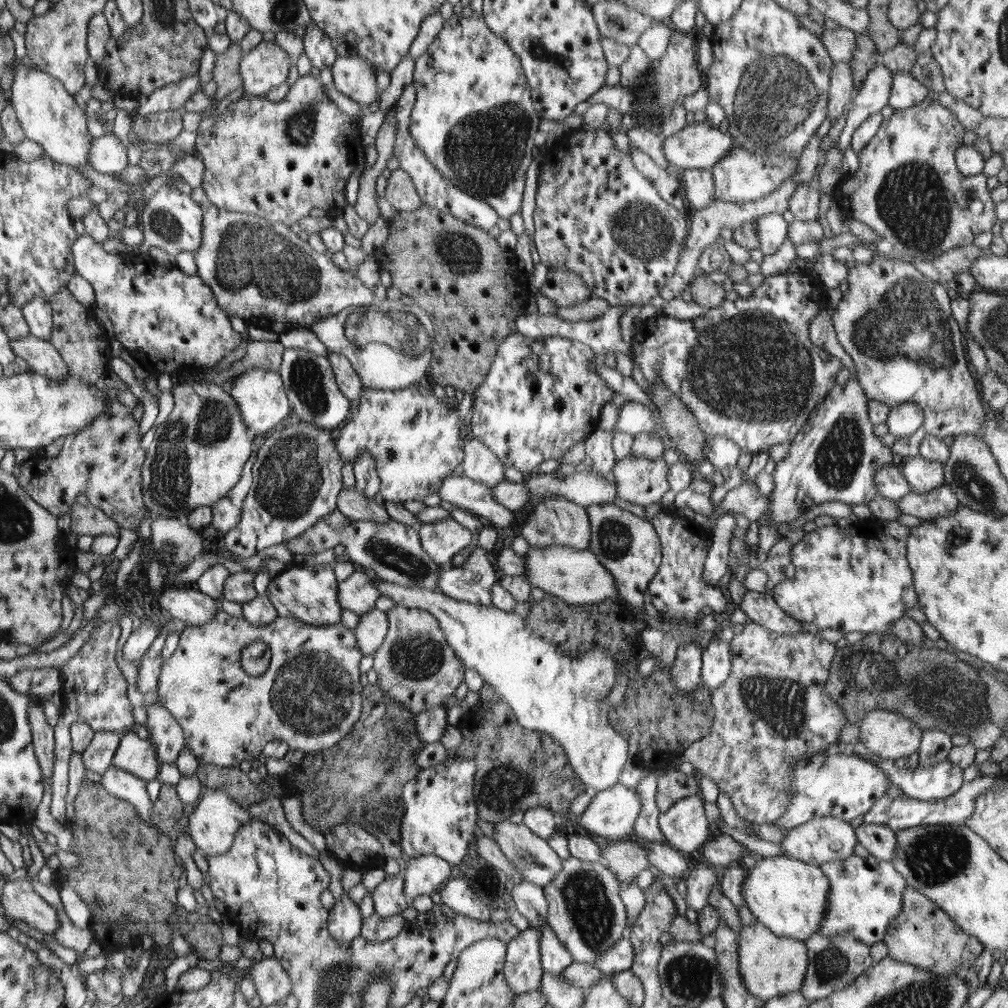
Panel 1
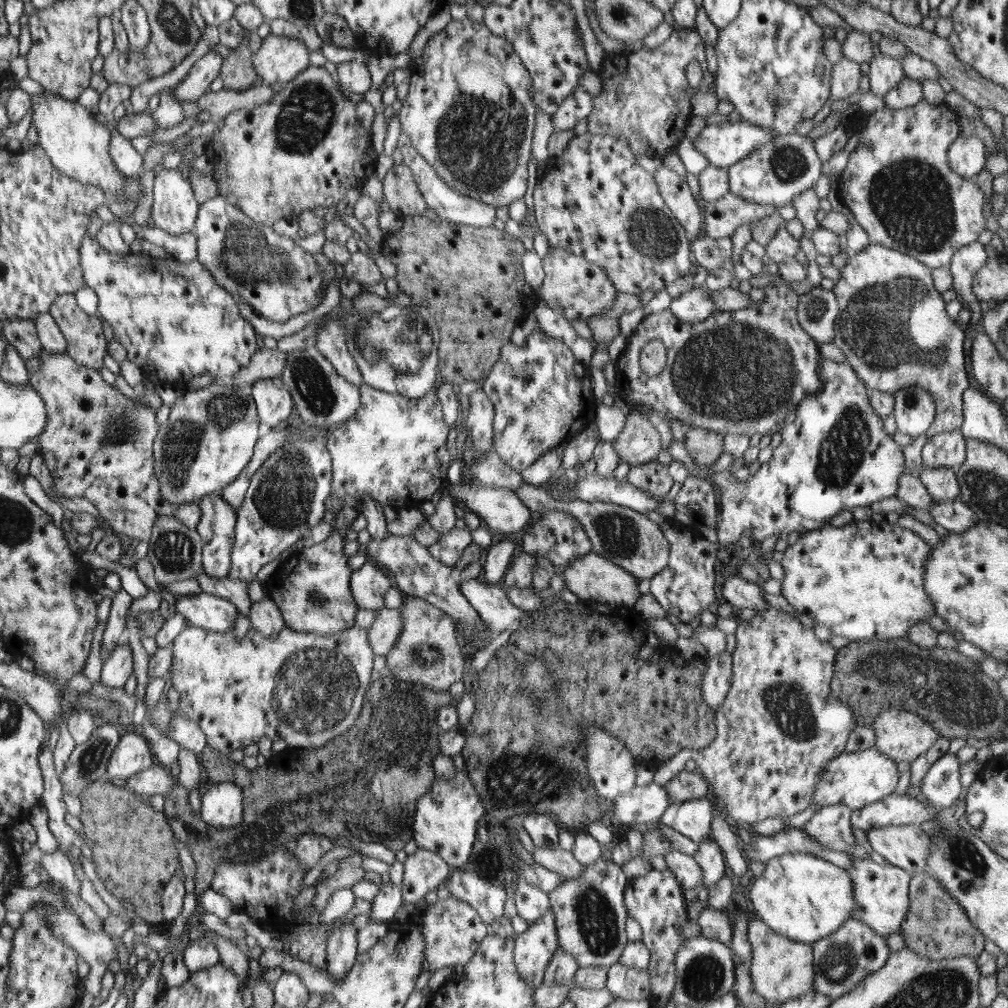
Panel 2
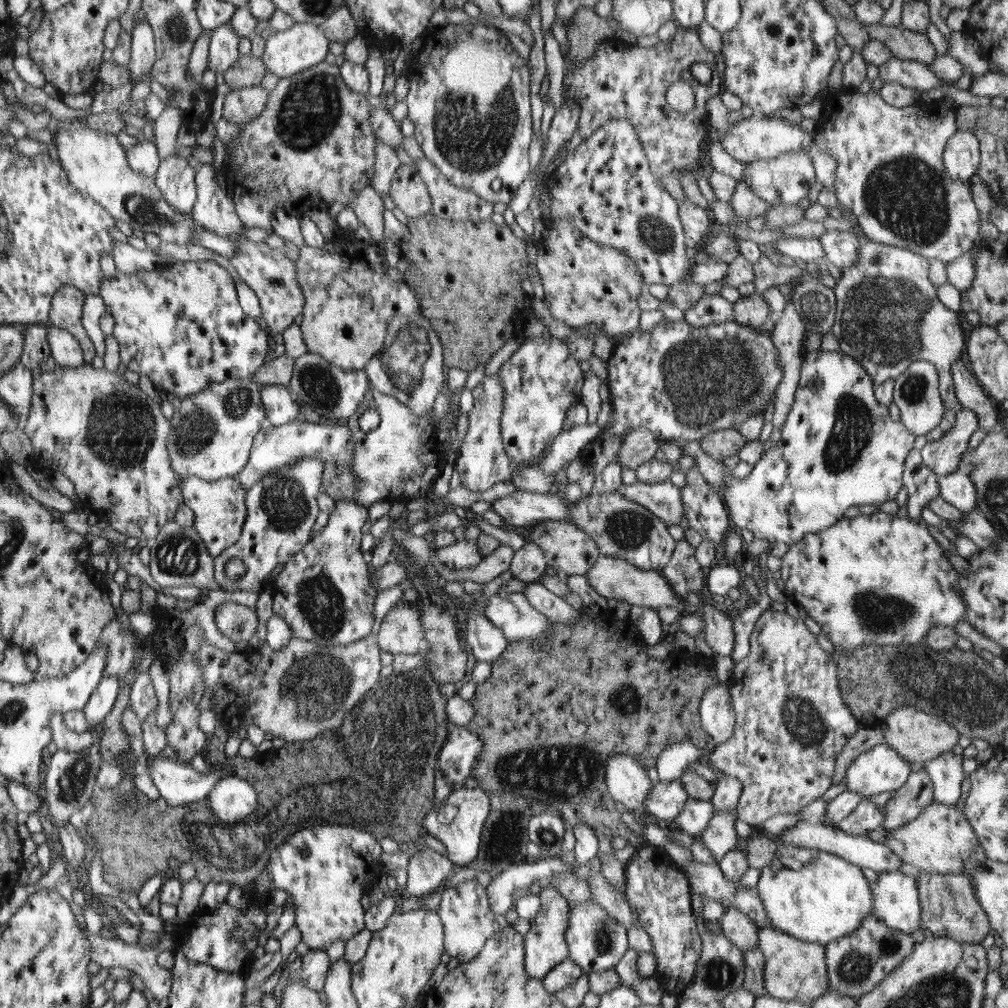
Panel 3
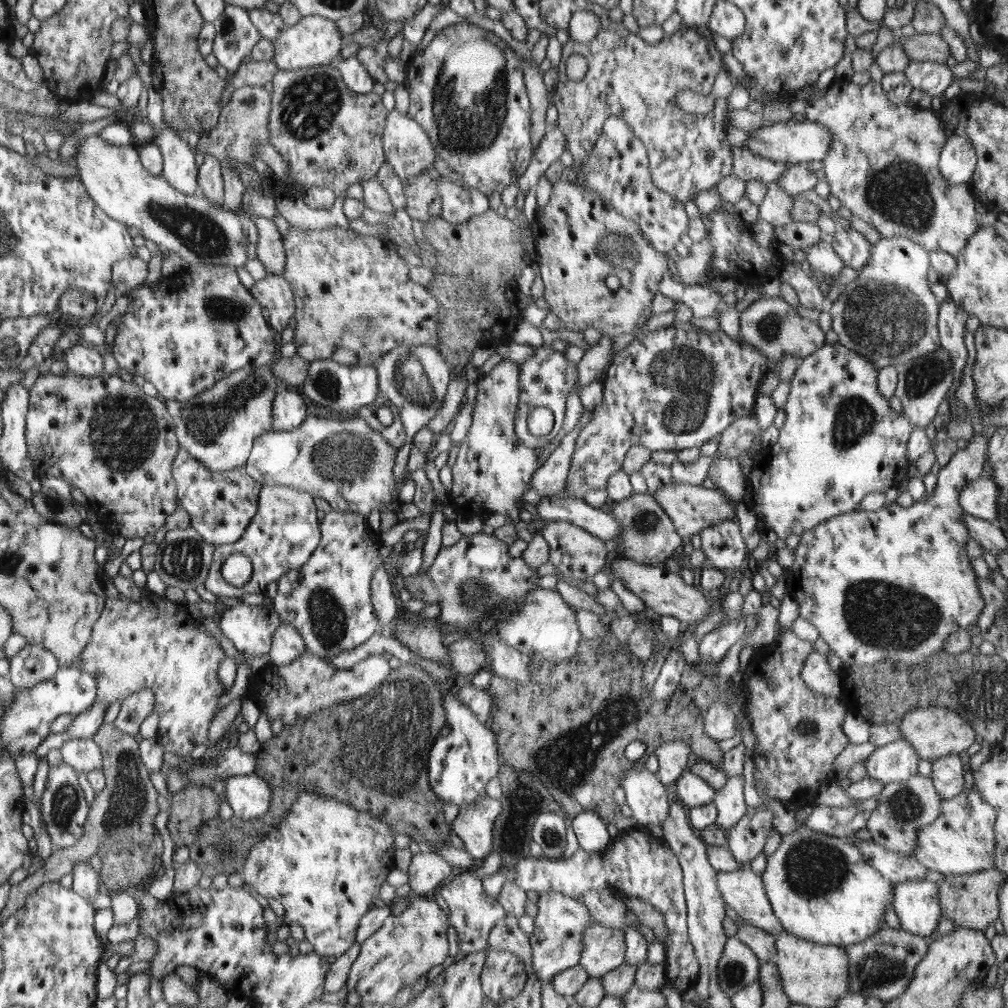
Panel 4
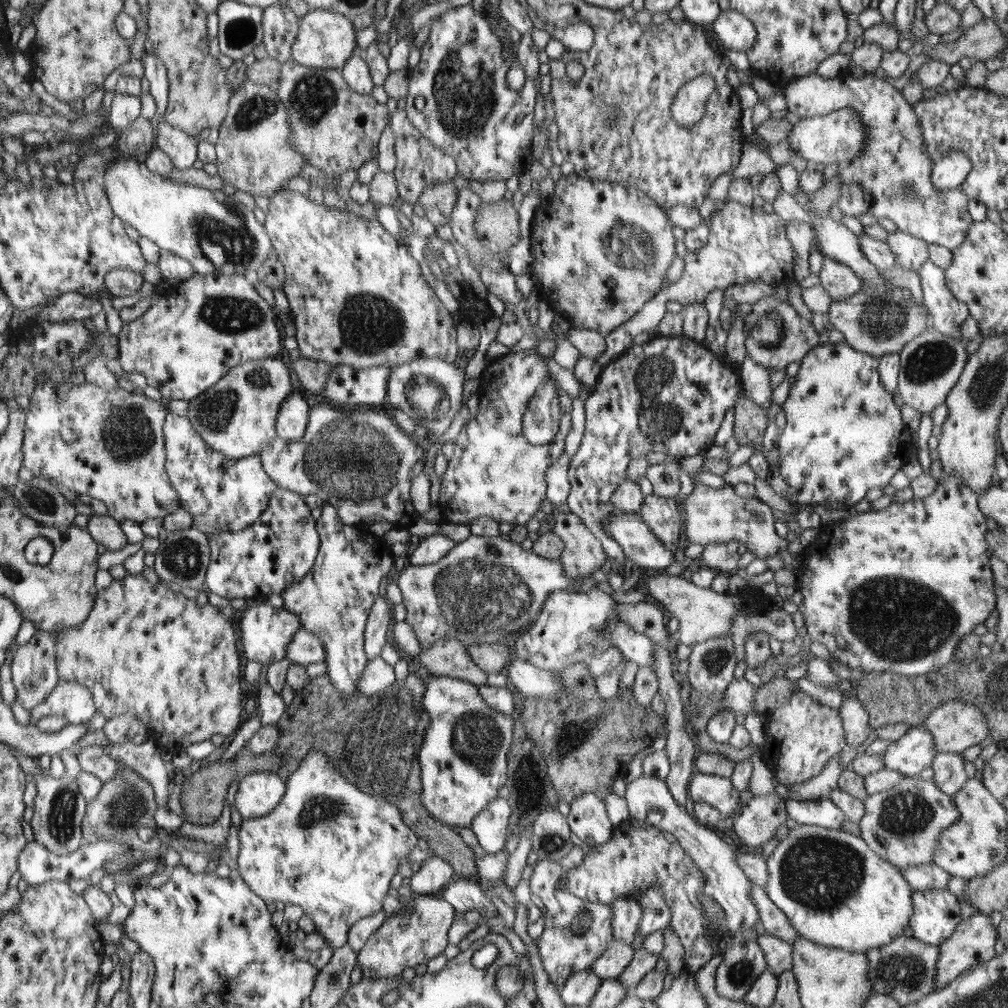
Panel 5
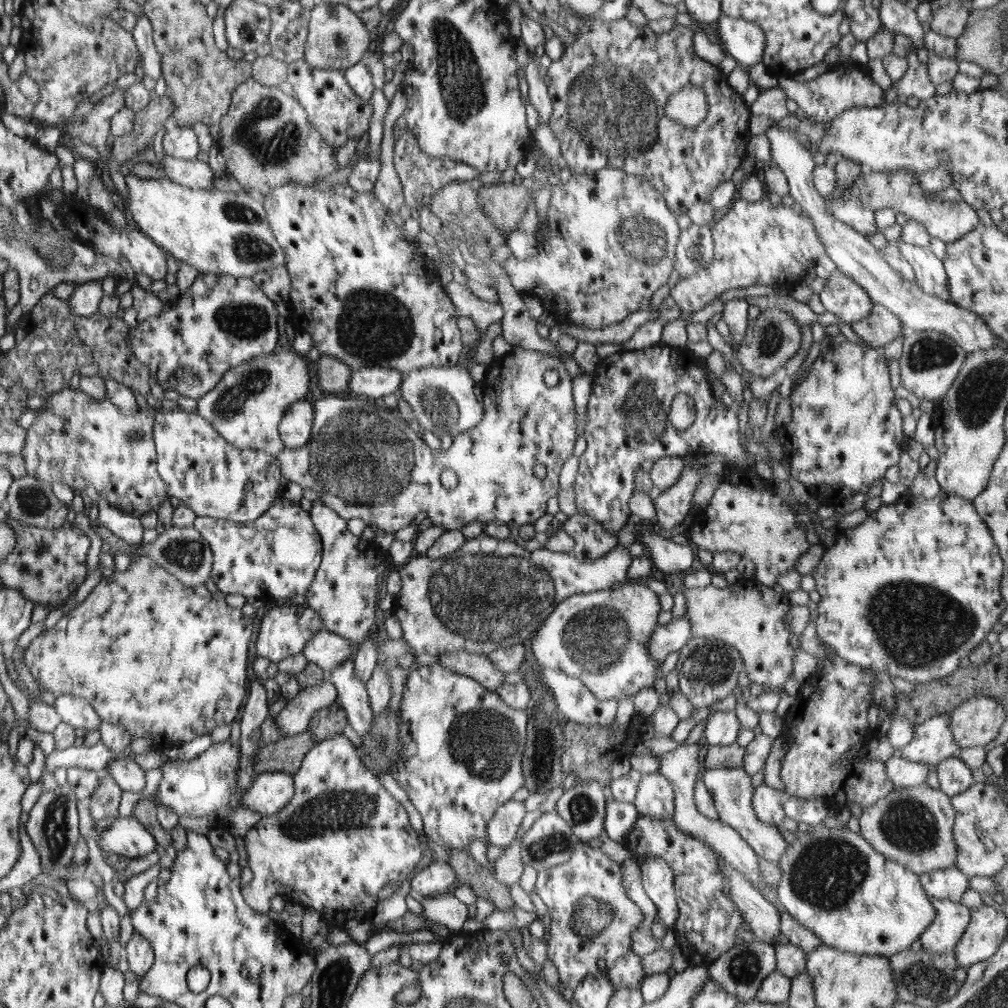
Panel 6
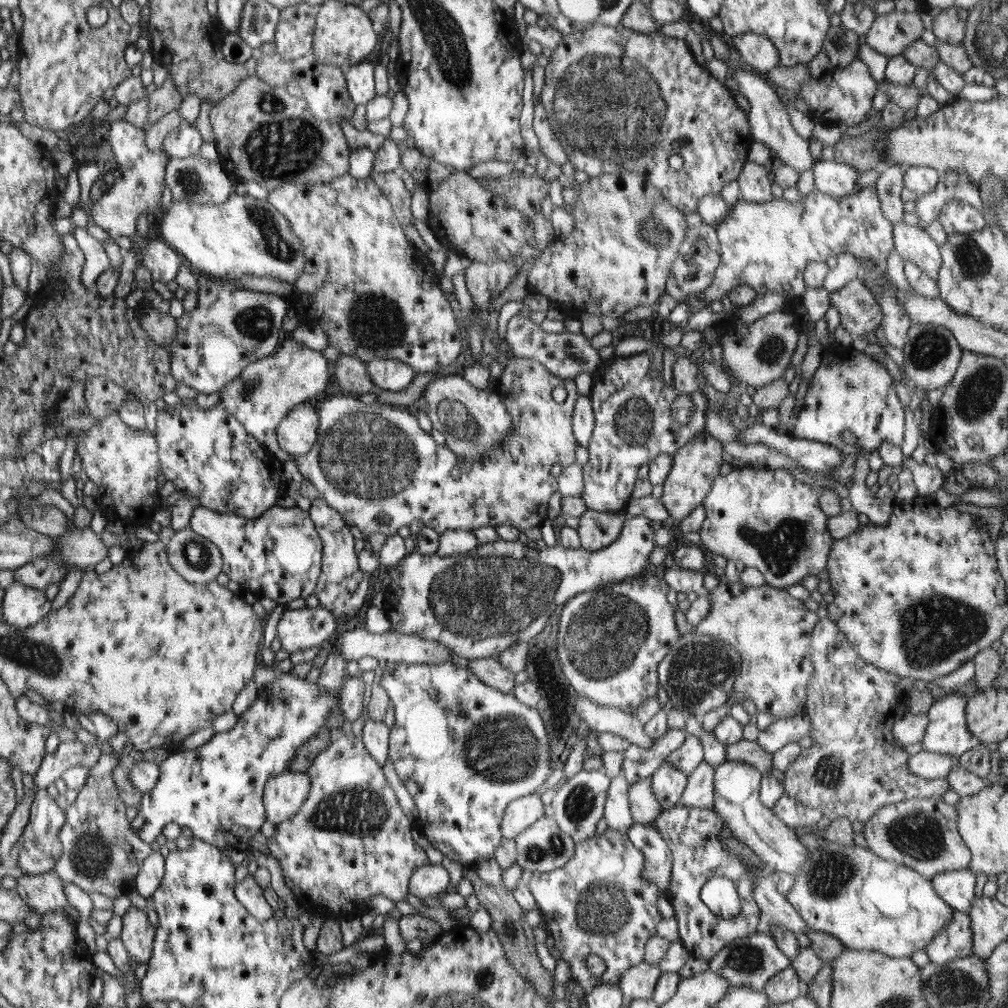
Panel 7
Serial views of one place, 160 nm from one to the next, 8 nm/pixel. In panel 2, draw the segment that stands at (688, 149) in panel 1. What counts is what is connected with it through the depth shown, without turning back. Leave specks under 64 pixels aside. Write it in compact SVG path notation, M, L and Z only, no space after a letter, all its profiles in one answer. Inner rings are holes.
M742 119L738 122L722 122L720 125L706 124L696 136L695 147L706 156L710 165L723 169L778 137L768 127Z

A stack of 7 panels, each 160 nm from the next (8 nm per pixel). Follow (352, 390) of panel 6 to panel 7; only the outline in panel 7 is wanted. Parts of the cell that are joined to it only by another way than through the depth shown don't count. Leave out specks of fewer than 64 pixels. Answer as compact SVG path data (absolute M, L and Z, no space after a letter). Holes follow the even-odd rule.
M382 357L367 363L367 373L378 390L394 392L406 389L416 374L408 363Z

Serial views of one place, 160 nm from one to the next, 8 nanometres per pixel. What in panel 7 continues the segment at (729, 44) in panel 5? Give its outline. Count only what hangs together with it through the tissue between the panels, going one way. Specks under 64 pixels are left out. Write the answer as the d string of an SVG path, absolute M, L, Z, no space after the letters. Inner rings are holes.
M742 32L727 38L736 57L748 68L766 73L779 65L779 52L774 43L761 34Z

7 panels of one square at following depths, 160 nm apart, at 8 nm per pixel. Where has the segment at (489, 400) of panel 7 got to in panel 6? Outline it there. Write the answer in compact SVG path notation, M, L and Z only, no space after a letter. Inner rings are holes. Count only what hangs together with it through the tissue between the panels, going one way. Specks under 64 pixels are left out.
M454 365L427 366L405 374L398 392L410 404L426 430L435 430L439 436L449 434L453 438L474 428L482 419L485 410L474 395L474 382L469 369Z

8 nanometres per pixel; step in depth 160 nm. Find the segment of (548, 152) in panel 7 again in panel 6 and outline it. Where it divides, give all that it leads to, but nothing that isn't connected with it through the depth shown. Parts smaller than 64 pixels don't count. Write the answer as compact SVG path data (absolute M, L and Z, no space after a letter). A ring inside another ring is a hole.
M531 57L525 70L525 77L528 83L529 102L538 112L539 124L548 123L553 113L553 104L543 76L539 72L538 63L531 61Z

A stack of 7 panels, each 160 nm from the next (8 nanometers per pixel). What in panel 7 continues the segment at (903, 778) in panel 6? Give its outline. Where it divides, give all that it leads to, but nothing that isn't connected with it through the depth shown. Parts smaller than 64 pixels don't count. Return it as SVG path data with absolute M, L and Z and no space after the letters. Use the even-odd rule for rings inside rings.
M924 750L910 755L908 766L916 776L944 780L957 761L958 758L952 755Z

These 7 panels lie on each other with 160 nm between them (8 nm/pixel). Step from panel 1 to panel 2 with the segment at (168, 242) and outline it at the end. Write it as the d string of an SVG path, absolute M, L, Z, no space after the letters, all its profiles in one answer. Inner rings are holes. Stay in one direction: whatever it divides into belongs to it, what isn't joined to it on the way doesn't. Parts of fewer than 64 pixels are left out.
M158 169L152 192L151 226L172 236L192 233L199 212L186 171Z

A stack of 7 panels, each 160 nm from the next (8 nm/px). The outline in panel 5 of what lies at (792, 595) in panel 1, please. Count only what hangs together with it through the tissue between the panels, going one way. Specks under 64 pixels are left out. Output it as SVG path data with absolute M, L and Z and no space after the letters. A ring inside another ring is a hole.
M961 476L938 478L936 490L924 498L914 497L904 503L891 503L887 508L870 510L865 508L857 515L848 516L823 526L819 535L805 551L802 567L798 569L797 591L802 592L804 600L793 610L804 615L807 634L811 641L824 644L833 657L847 665L851 670L864 670L868 674L887 672L897 676L915 677L927 674L946 665L955 655L960 641L973 632L974 627L984 623L996 608L993 572L990 557L993 554L987 532L990 529L985 514L979 507L979 495L961 482Z

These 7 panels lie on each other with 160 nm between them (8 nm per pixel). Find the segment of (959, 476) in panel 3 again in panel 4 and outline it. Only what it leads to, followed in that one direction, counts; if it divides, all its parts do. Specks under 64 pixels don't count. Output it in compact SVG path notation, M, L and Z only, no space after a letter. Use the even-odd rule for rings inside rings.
M988 476L967 482L962 489L959 501L970 516L996 523L998 518L998 483Z

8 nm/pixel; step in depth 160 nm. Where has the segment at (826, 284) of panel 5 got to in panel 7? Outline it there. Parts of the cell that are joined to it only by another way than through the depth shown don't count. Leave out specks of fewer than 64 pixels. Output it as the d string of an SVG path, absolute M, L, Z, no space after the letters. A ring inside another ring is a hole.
M860 278L830 293L829 304L837 308L842 327L855 338L881 327L883 315L879 301Z

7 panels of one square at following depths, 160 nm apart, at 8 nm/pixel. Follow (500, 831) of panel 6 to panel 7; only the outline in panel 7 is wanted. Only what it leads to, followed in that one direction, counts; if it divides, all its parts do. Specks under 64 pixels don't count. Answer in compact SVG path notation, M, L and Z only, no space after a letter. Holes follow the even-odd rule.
M531 793L510 802L510 805L504 811L500 827L503 838L515 839L533 822L545 815L549 815L549 810L544 809L541 796L538 796L538 794Z

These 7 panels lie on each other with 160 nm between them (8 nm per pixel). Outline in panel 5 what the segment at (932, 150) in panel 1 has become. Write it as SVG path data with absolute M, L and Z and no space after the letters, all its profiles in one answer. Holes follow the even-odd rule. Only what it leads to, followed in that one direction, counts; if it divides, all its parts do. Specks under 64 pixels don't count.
M840 73L831 79L822 78L816 74L806 75L792 81L785 88L787 109L798 113L801 118L824 116L835 110L852 107L863 120L867 128L867 140L863 151L850 166L839 168L836 176L840 178L840 198L838 205L846 216L872 214L876 219L887 218L897 227L897 232L912 235L929 246L944 246L951 252L962 245L972 218L968 212L968 198L962 190L937 190L932 185L933 161L926 154L921 128L912 105L903 97L903 93L892 87L891 81L867 74L862 78L854 78L849 73Z

